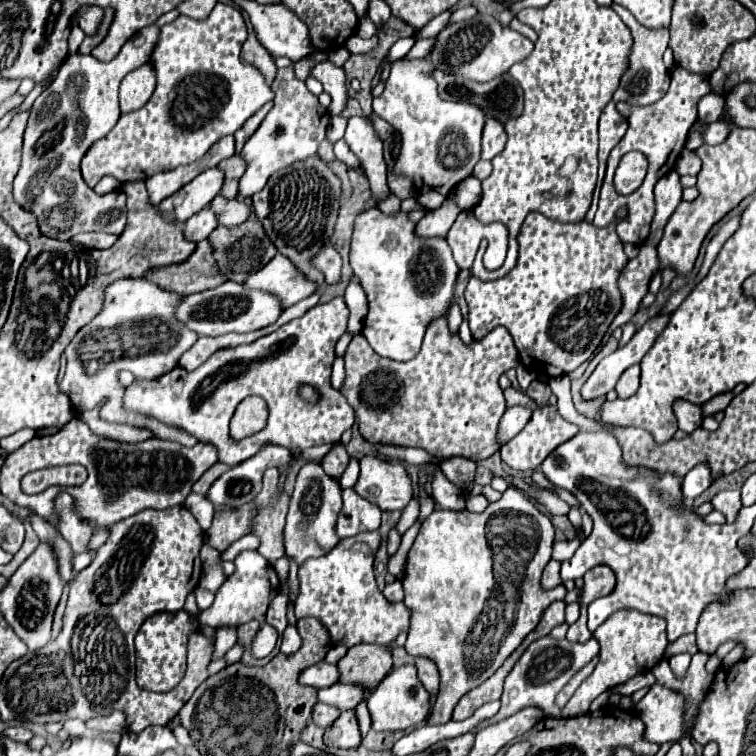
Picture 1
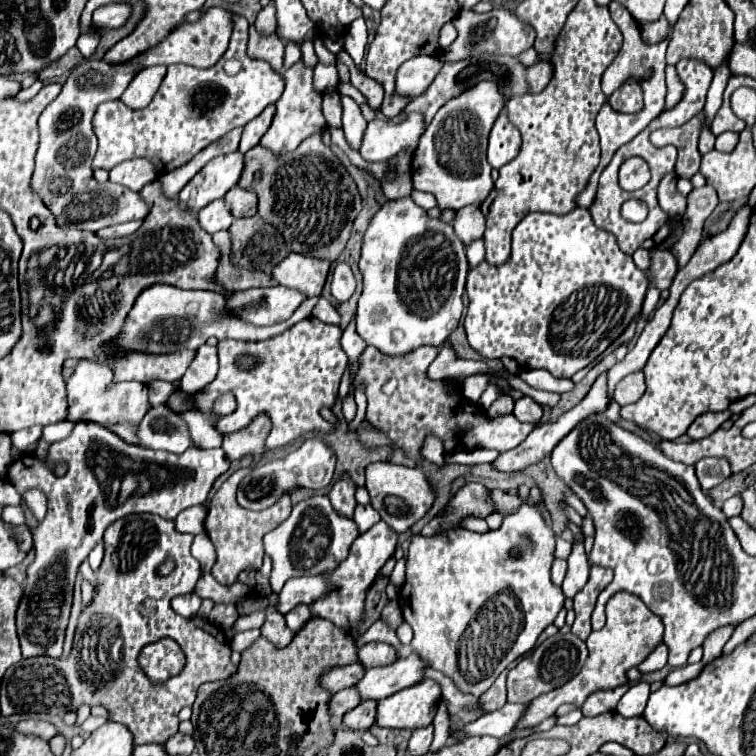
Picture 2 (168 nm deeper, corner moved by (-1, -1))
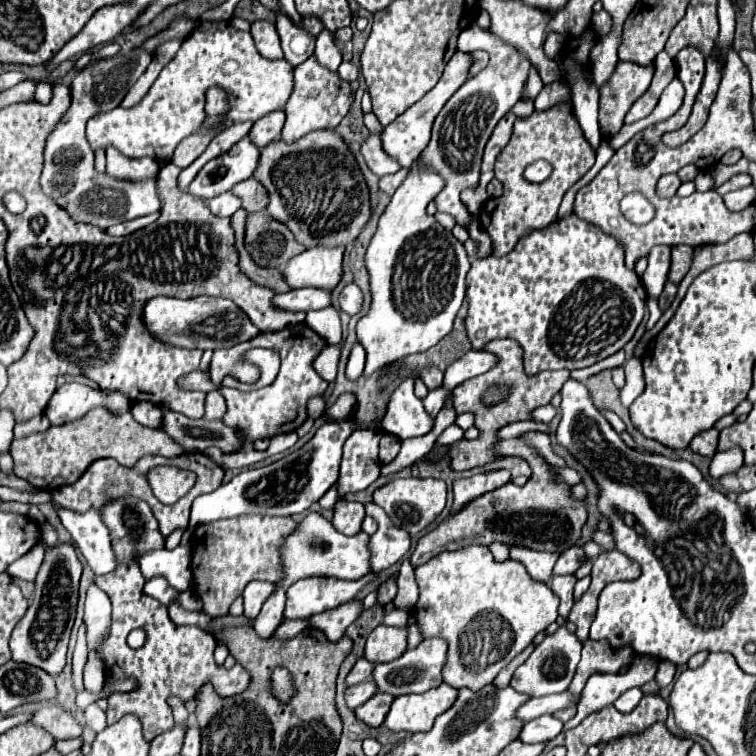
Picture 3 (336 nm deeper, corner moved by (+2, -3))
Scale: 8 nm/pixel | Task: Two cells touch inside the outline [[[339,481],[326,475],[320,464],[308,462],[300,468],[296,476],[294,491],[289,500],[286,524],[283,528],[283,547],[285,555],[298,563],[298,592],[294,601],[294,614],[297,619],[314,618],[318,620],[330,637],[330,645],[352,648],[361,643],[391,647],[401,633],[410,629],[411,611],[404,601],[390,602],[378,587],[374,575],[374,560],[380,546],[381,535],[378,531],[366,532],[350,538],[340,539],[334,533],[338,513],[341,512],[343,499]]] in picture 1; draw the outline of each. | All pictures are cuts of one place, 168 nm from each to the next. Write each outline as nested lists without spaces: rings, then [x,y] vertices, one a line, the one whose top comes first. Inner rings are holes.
[[[308,462],[300,468],[296,476],[294,491],[290,496],[286,524],[283,528],[285,555],[295,559],[298,565],[305,563],[306,559],[311,557],[327,554],[341,540],[336,537],[334,527],[343,505],[342,489],[339,481],[326,475],[320,464]]]
[[[378,531],[344,538],[327,554],[306,559],[298,567],[298,592],[294,601],[297,619],[318,620],[330,637],[330,645],[352,648],[361,643],[391,647],[401,633],[410,629],[411,611],[404,601],[390,602],[378,587],[374,560],[380,546]]]

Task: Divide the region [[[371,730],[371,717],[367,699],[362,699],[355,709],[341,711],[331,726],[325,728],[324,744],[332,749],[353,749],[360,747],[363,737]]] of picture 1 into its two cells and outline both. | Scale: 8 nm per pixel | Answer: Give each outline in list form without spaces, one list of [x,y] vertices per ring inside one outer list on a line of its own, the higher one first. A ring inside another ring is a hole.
[[[362,699],[361,703],[355,707],[355,716],[361,732],[361,737],[366,737],[371,730],[371,717],[367,707],[367,699]]]
[[[355,709],[341,711],[333,724],[325,728],[323,735],[324,744],[332,749],[358,748],[362,739]]]

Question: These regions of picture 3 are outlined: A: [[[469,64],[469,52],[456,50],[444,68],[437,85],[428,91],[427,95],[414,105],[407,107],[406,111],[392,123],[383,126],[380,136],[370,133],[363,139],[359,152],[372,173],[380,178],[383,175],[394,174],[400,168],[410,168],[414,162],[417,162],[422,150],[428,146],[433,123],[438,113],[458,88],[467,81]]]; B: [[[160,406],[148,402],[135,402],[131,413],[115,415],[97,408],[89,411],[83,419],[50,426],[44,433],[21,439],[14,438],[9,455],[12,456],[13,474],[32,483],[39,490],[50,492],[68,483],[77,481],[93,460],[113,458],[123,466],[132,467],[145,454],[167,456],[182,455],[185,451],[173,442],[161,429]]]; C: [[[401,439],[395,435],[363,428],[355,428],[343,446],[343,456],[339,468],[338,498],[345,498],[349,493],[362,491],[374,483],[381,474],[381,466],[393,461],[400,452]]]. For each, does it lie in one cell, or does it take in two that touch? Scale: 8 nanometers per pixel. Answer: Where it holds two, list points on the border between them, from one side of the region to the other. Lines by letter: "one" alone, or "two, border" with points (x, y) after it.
A: two, border (380, 136), (381, 147), (401, 167)
B: two, border (131, 413), (138, 422), (158, 429)
C: two, border (382, 432), (378, 441), (378, 460), (381, 465)

